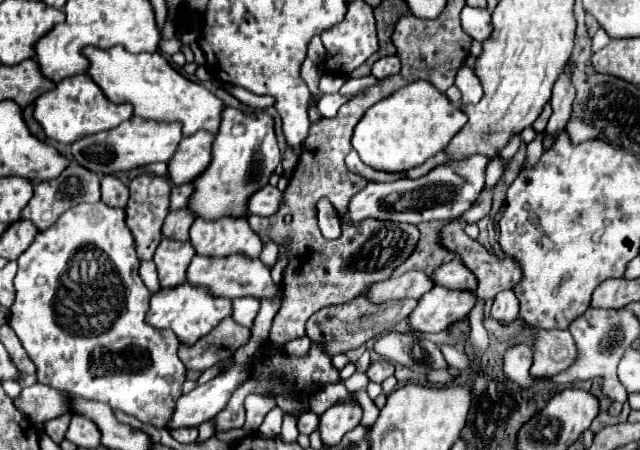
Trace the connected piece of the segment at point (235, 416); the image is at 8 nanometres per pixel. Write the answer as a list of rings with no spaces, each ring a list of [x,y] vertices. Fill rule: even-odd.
[[[248,380],[246,384],[242,384],[242,388],[238,388],[230,396],[230,402],[226,404],[226,408],[222,412],[218,412],[218,416],[214,416],[214,430],[216,432],[226,432],[226,430],[244,426],[244,414],[246,414],[244,398],[254,392],[254,386],[256,386],[256,382]]]

